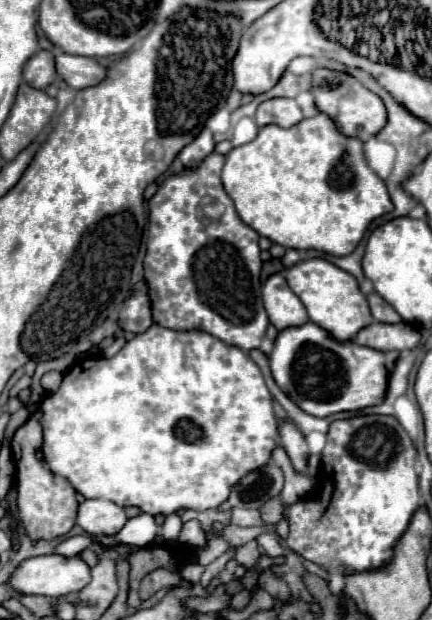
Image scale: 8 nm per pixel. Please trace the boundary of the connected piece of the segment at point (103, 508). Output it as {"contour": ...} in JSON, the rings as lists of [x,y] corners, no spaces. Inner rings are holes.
{"contour":[[[85,499],[77,509],[77,525],[97,537],[97,535],[115,535],[127,523],[125,509],[105,499]]]}

